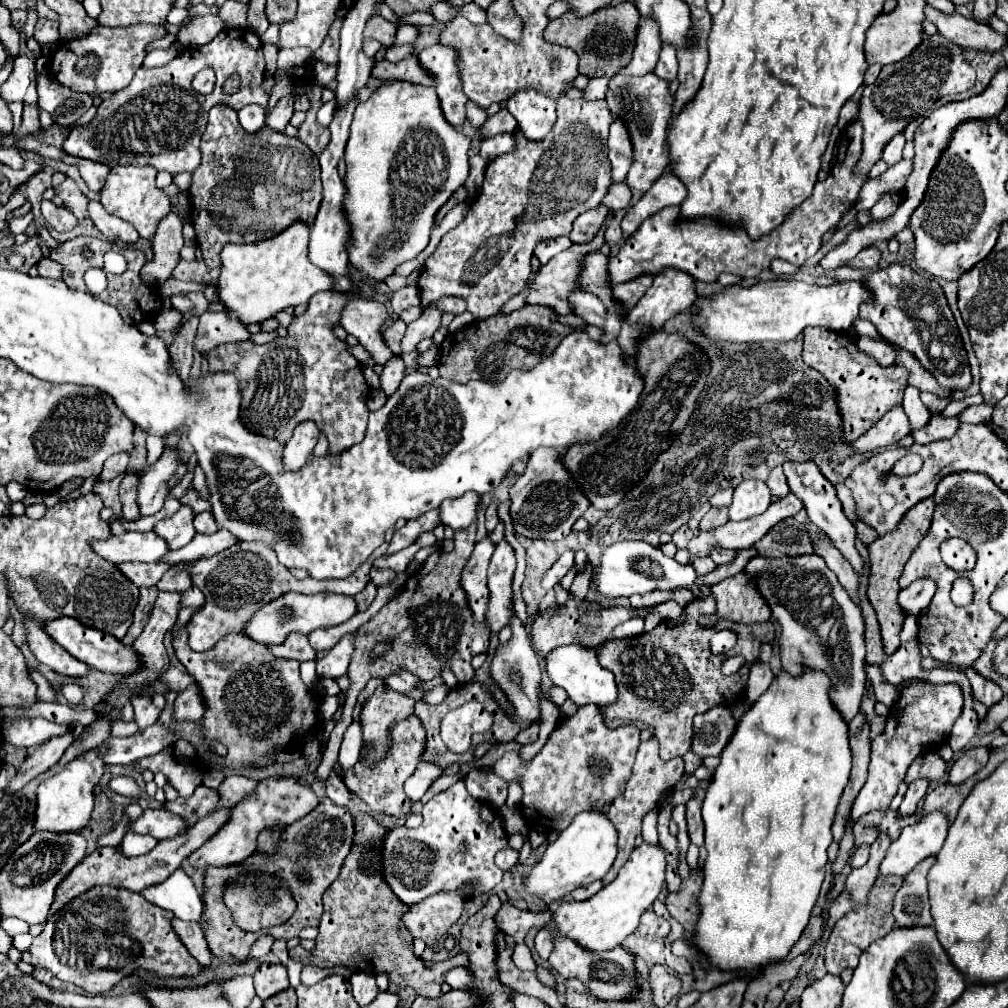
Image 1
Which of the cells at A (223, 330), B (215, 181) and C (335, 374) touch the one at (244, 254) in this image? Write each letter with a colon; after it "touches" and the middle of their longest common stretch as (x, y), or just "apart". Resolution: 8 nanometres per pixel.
A: touches (240, 320)
B: touches (261, 239)
C: touches (319, 291)

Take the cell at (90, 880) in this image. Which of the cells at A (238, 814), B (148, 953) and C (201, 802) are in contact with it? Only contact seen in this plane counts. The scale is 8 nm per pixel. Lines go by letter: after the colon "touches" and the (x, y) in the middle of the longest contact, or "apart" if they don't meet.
A: touches (212, 836)
B: touches (92, 888)
C: touches (202, 818)

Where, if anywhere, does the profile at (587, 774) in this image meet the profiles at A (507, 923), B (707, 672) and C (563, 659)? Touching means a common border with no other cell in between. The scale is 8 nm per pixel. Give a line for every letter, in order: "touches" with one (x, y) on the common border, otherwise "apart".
A: apart
B: touches (608, 724)
C: touches (590, 704)

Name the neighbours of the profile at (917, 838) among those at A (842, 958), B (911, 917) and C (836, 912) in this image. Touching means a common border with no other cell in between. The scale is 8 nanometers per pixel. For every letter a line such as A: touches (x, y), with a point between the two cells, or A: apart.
A: touches (892, 874)
B: touches (917, 864)
C: touches (883, 857)

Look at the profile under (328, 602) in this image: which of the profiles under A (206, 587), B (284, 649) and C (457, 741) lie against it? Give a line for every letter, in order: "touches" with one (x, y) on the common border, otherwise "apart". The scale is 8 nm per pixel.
A: touches (295, 592)
B: touches (287, 635)
C: apart

